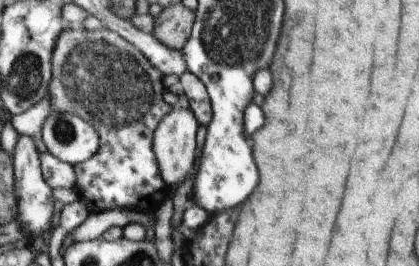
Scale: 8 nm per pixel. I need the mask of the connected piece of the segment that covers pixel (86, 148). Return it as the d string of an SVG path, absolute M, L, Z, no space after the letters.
M54 109L44 121L41 134L48 153L72 167L93 157L100 146L98 131L84 117Z

